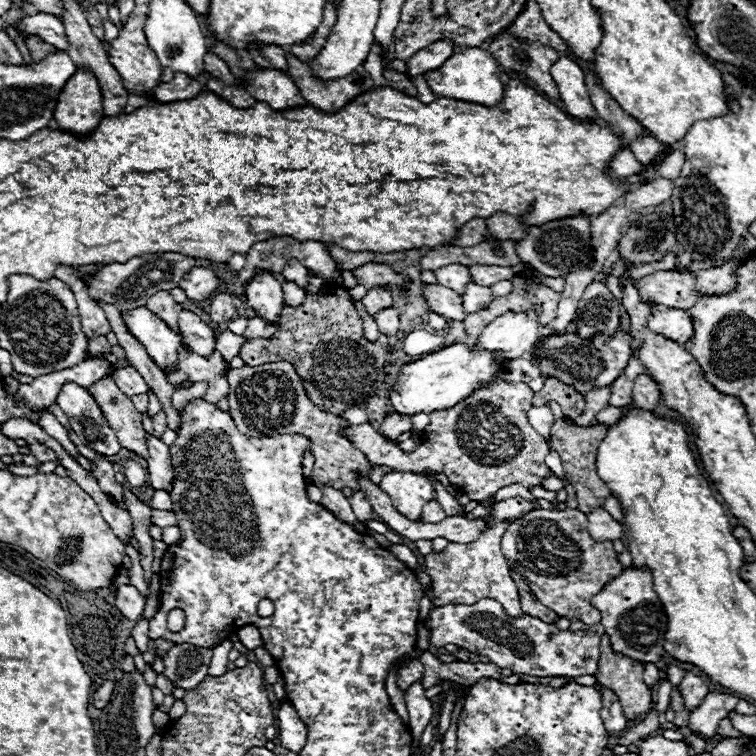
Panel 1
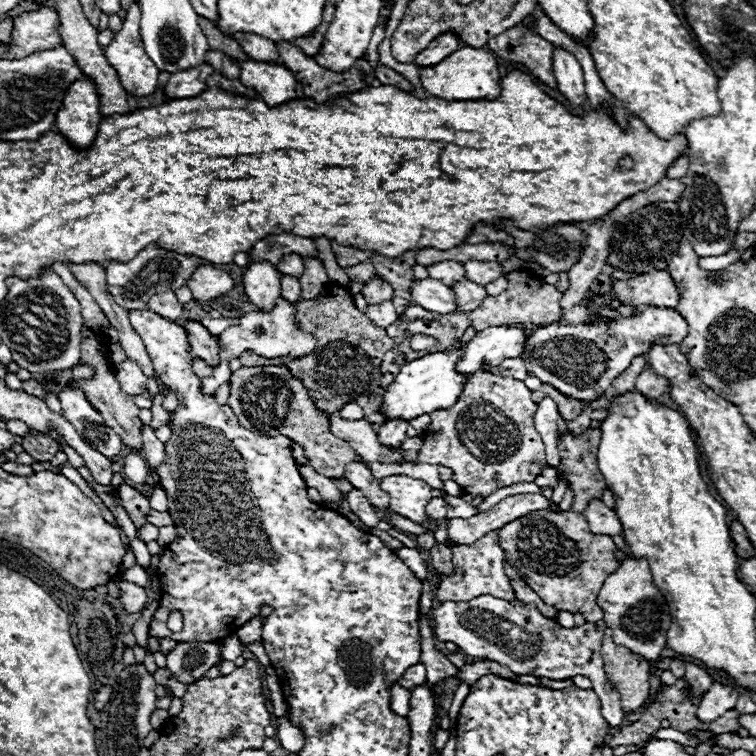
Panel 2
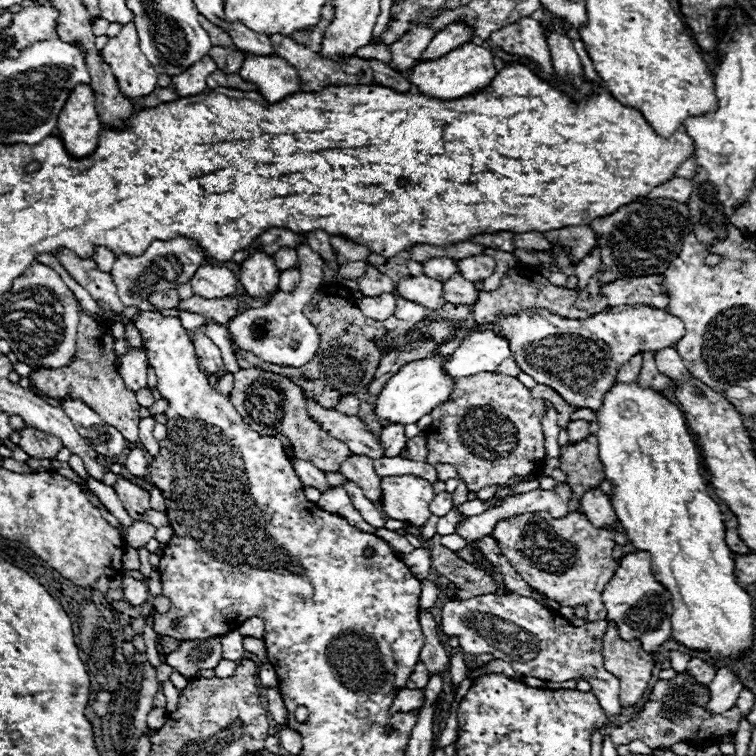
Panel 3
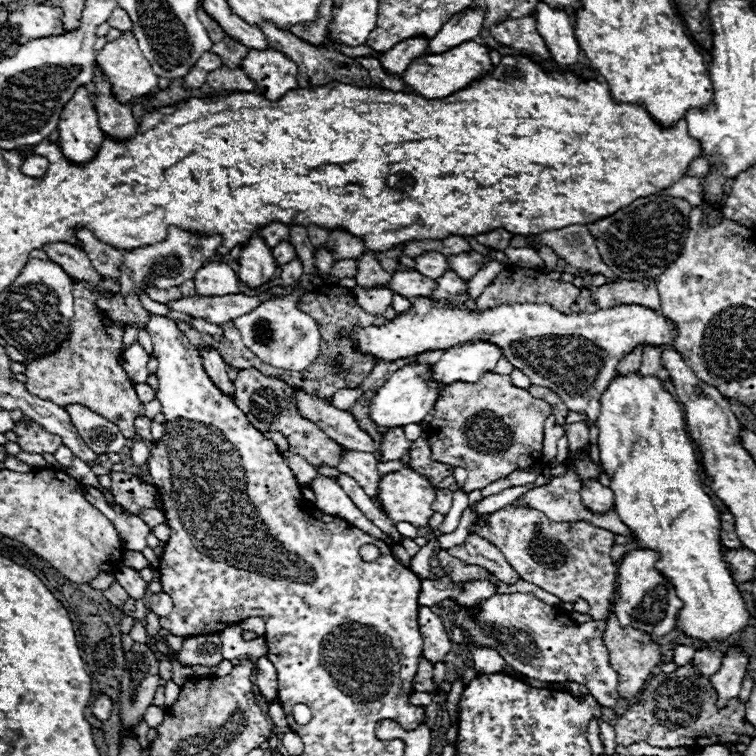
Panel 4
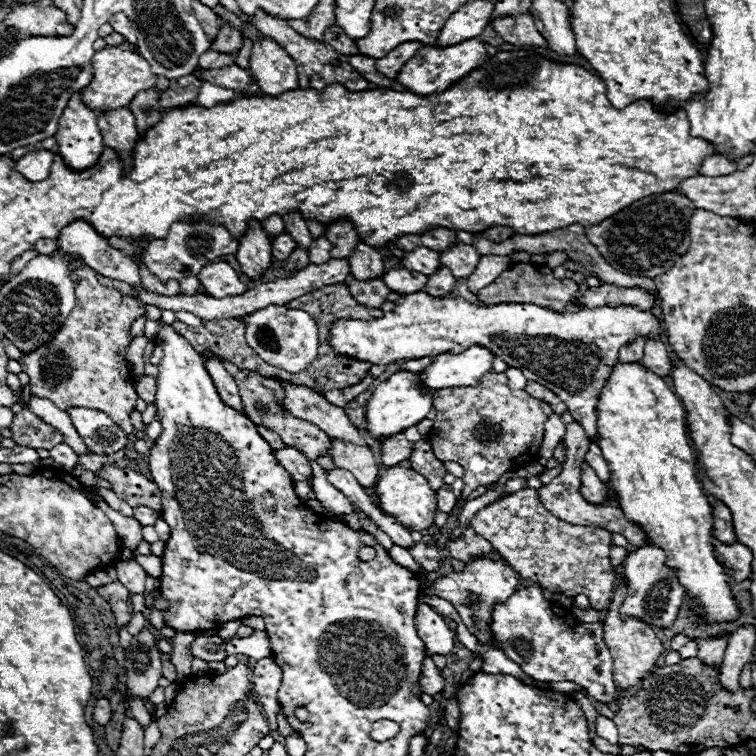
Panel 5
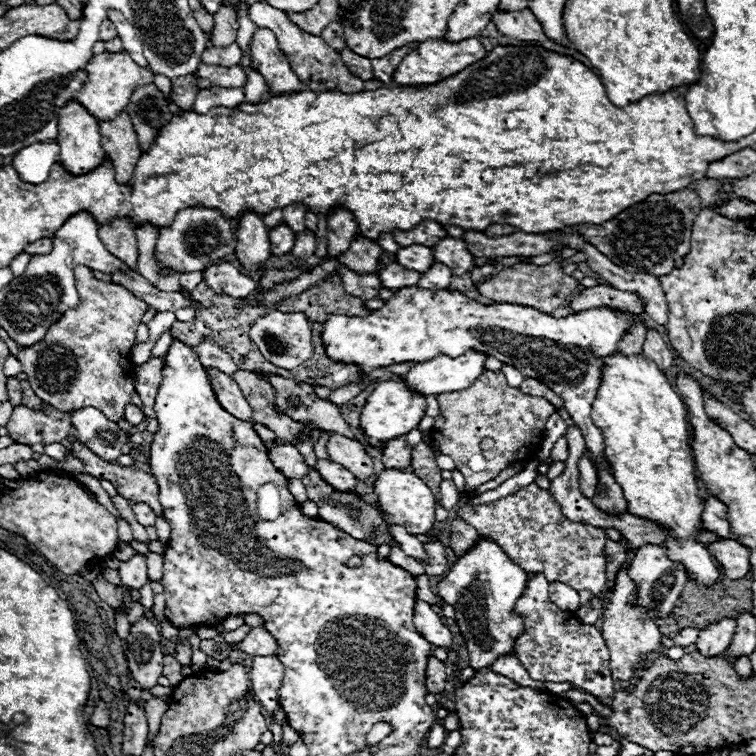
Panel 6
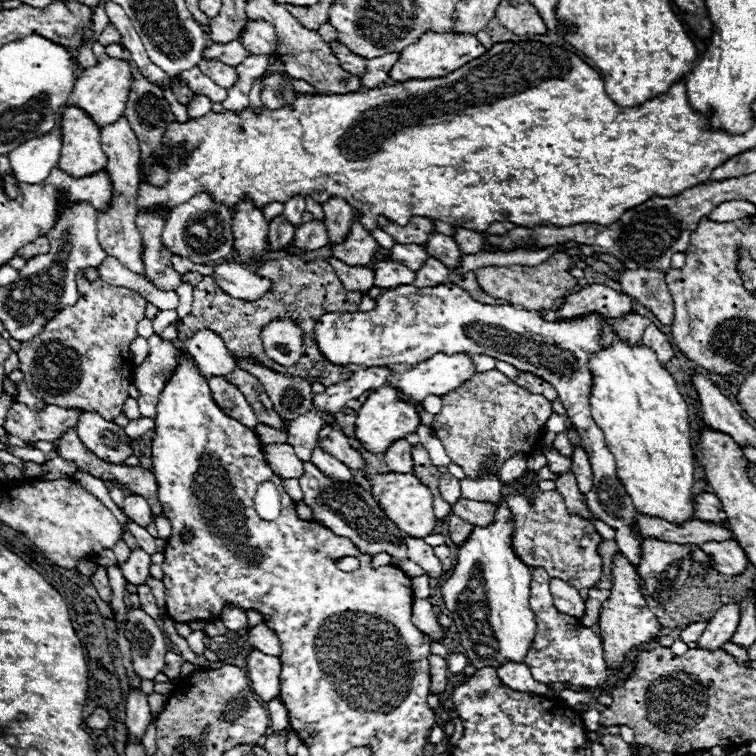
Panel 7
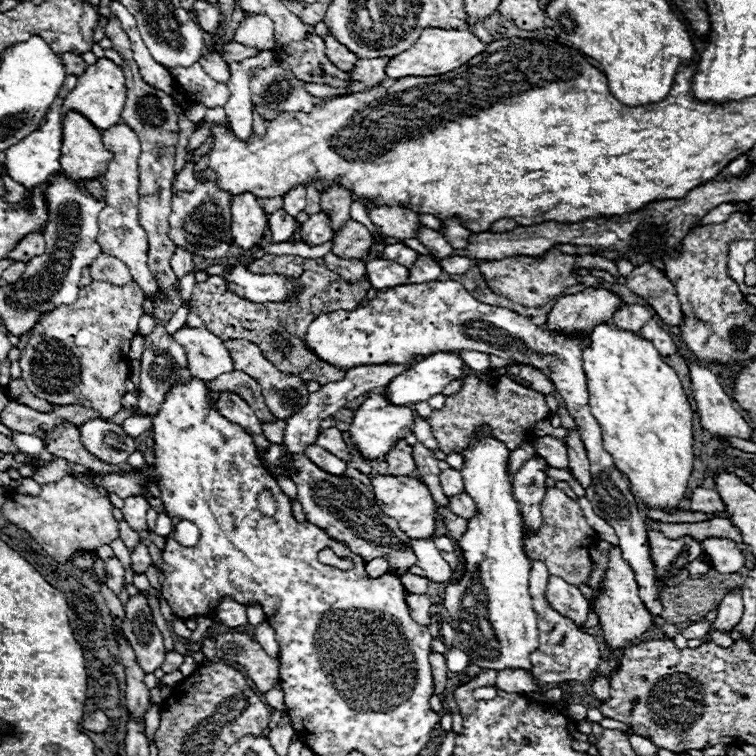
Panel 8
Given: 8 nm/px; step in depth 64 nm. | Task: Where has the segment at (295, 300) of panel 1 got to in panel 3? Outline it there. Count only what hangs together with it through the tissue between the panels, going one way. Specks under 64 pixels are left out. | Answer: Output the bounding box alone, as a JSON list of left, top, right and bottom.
[278,268,300,292]

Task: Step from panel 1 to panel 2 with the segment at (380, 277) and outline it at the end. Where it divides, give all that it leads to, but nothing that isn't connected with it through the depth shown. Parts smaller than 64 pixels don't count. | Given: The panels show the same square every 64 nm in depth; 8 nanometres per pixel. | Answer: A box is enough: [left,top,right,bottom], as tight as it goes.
[346,262,376,284]

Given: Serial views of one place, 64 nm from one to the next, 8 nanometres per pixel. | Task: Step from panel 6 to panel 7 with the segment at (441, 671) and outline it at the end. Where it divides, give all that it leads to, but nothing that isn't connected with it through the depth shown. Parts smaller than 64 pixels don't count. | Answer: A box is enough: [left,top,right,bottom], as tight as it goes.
[430,654,448,694]

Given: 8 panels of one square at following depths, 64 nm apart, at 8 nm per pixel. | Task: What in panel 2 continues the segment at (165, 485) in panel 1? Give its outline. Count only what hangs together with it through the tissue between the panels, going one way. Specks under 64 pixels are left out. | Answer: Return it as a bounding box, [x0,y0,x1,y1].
[142,426,164,468]

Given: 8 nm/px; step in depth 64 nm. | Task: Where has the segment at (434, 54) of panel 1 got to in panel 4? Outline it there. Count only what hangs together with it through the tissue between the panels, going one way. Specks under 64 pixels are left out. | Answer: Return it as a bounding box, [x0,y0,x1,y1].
[428,8,484,54]

